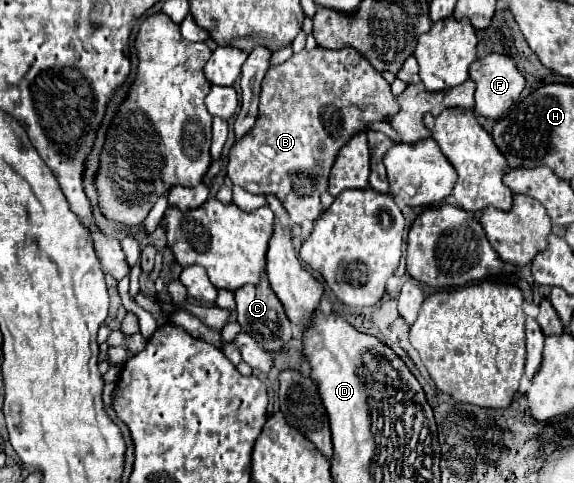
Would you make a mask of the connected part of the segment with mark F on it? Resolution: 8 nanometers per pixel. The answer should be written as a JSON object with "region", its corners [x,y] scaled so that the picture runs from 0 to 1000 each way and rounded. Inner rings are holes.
{"region":[[[852,112],[841,124],[828,124],[817,141],[817,161],[831,170],[831,186],[828,186],[828,232],[866,248],[873,244],[908,199],[911,182],[915,182],[915,157],[901,145],[894,120],[876,116],[876,112]]]}

